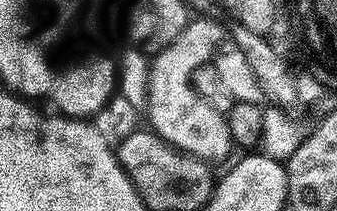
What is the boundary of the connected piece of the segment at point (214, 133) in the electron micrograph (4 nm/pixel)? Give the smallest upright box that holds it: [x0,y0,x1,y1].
[144,16,235,163]

